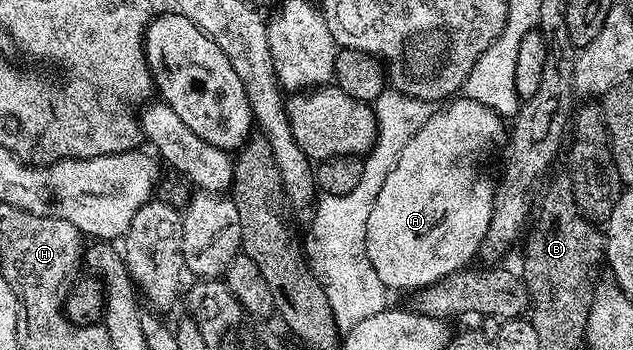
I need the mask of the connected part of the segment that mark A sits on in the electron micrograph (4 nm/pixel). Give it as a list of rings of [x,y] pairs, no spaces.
[[[464,96],[454,97],[445,105],[437,108],[442,110],[434,109],[419,132],[407,140],[395,168],[391,168],[391,176],[375,196],[371,216],[367,216],[367,260],[371,260],[375,276],[390,291],[418,292],[448,274],[466,269],[472,263],[469,261],[478,257],[483,236],[487,236],[487,224],[491,224],[495,182],[485,175],[485,157],[500,138],[502,141],[506,137],[506,123],[501,123],[502,115]]]

